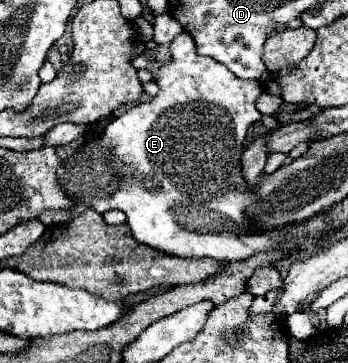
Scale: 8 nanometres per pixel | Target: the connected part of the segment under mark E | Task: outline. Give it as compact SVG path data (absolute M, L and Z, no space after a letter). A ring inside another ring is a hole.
M183 31L170 43L170 51L172 51L172 61L170 63L164 63L160 67L160 71L156 73L156 83L160 85L160 95L156 95L152 101L148 103L140 103L132 109L128 109L124 115L116 117L108 127L106 131L100 135L102 143L106 145L106 149L96 149L96 145L82 145L80 149L76 149L70 157L66 157L62 161L62 167L60 167L60 173L58 173L58 179L60 179L60 185L62 189L78 203L78 205L86 205L86 207L92 207L94 211L98 213L104 213L108 209L120 209L122 213L126 213L126 223L130 227L130 235L142 243L142 245L148 245L156 251L162 251L166 255L174 255L174 257L182 257L182 259L202 259L202 257L208 257L208 259L215 259L216 261L223 263L232 263L232 261L244 261L244 259L250 259L252 255L256 253L262 253L262 251L272 251L272 249L278 249L278 251L288 251L288 253L312 253L318 245L324 243L324 239L330 235L330 219L328 219L328 213L320 213L320 215L314 215L310 217L308 221L304 223L292 223L292 225L284 225L282 229L272 229L270 233L268 231L260 231L260 233L254 233L250 227L250 221L248 221L248 215L246 215L246 209L256 201L256 191L254 189L246 189L246 181L242 177L242 163L240 163L240 157L242 157L242 151L244 151L244 137L246 137L246 131L252 123L260 121L262 115L260 111L256 109L256 99L262 95L262 83L258 81L244 81L244 79L238 79L228 67L220 65L216 59L212 57L204 57L204 55L198 55L196 51L196 43L194 39L188 35L186 31Z

